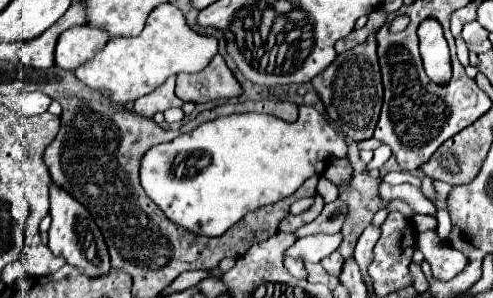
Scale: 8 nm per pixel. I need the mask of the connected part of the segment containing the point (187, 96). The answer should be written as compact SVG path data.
M216 55L200 73L178 73L176 95L182 101L204 103L218 97L236 97L240 93L242 89L234 79L232 71L226 67L222 55Z

